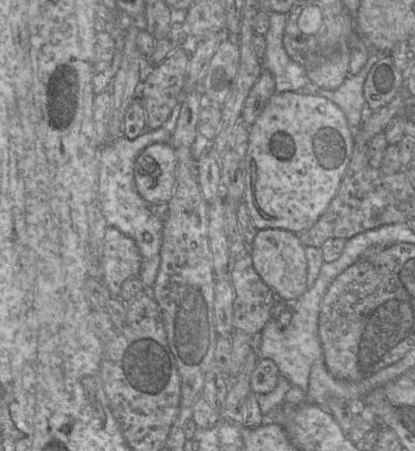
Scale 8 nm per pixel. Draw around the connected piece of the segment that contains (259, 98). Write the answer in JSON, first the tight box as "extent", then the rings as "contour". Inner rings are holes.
{"extent":[242,69,276,126],"contour":[[[263,69],[261,76],[253,86],[245,102],[242,120],[252,126],[275,93],[276,83],[274,76],[267,69]]]}

